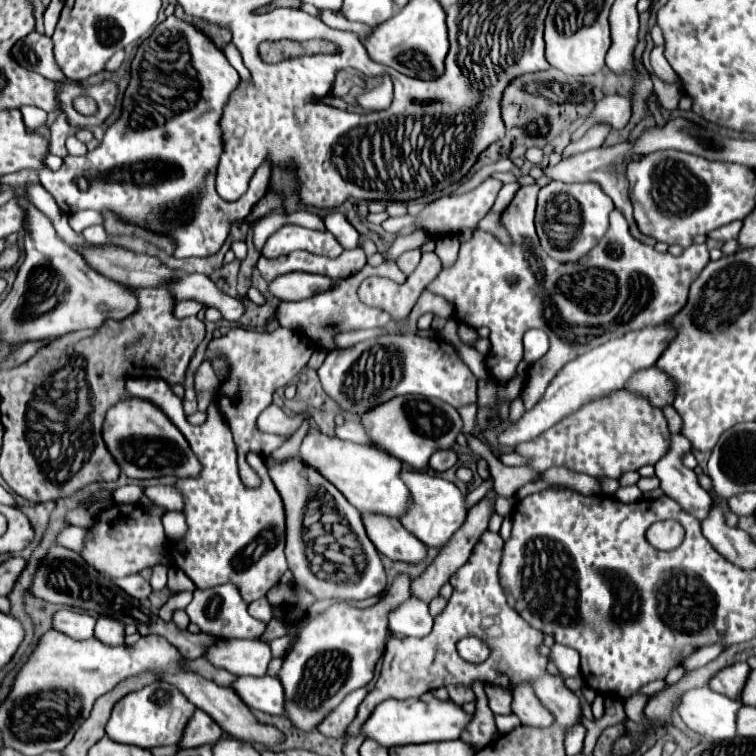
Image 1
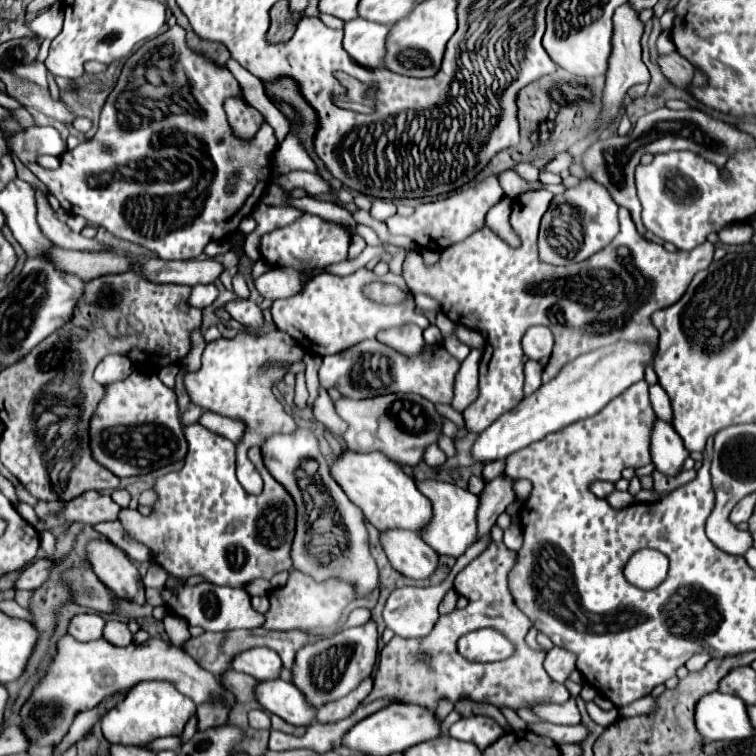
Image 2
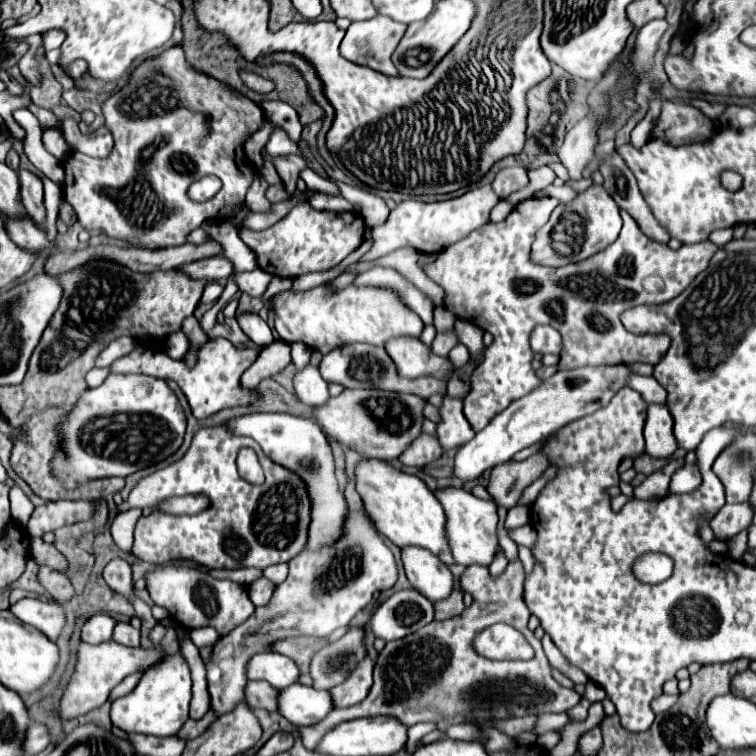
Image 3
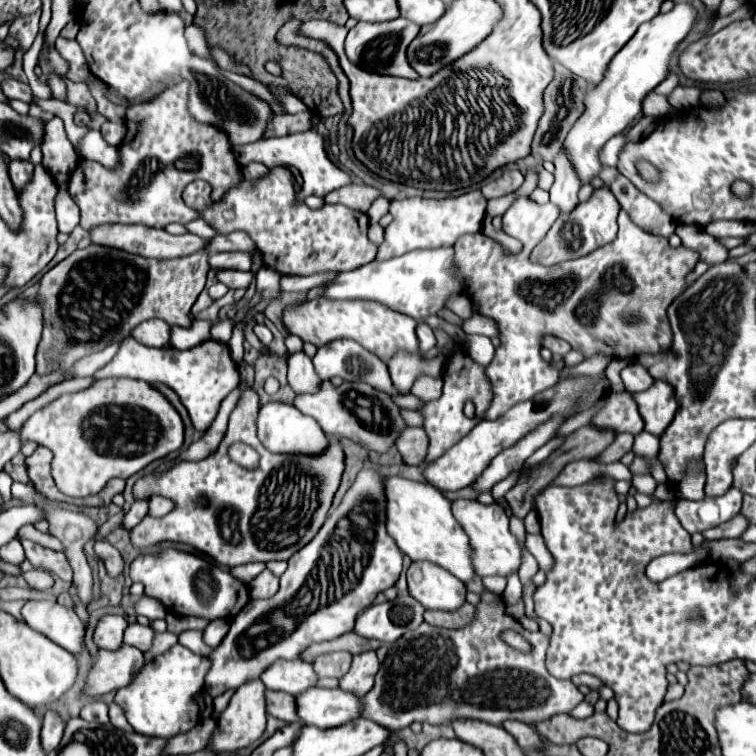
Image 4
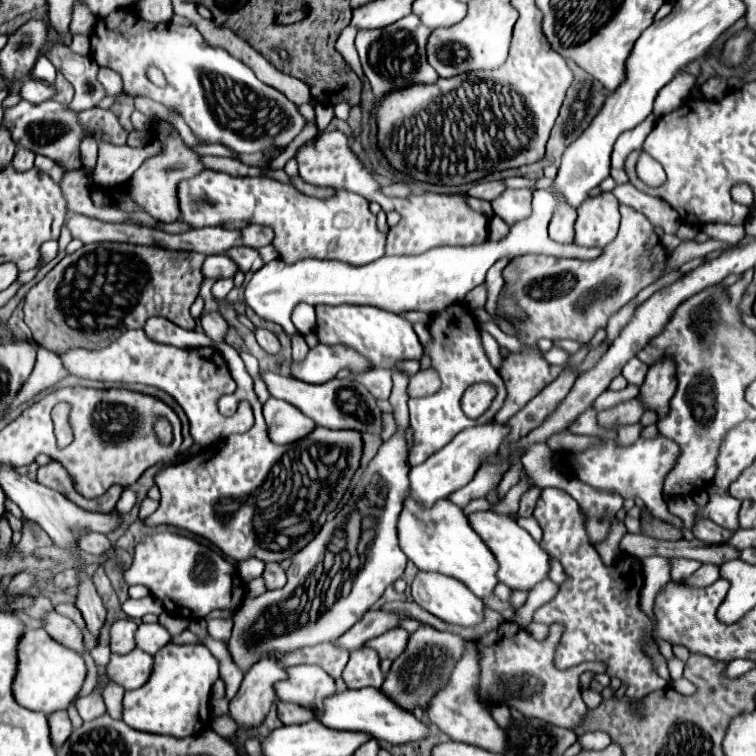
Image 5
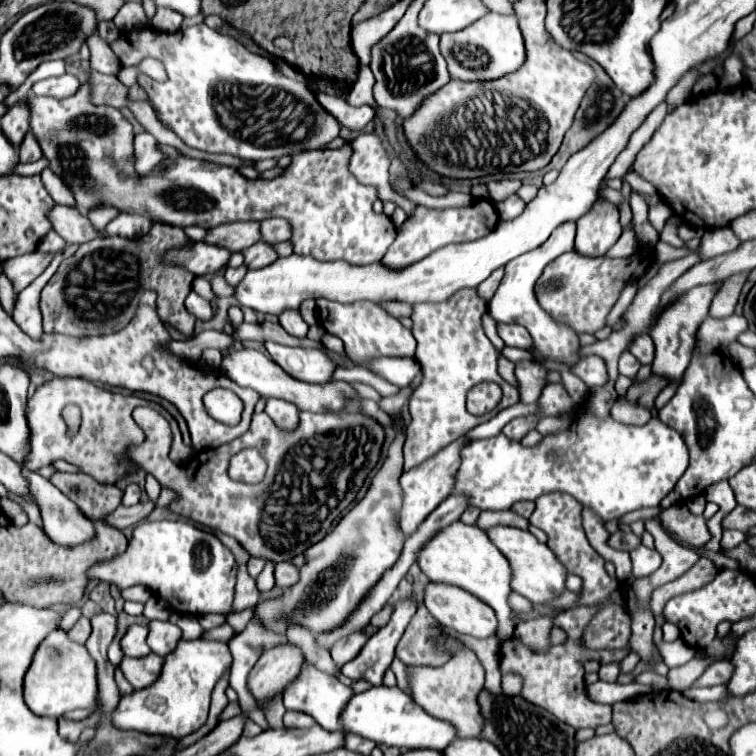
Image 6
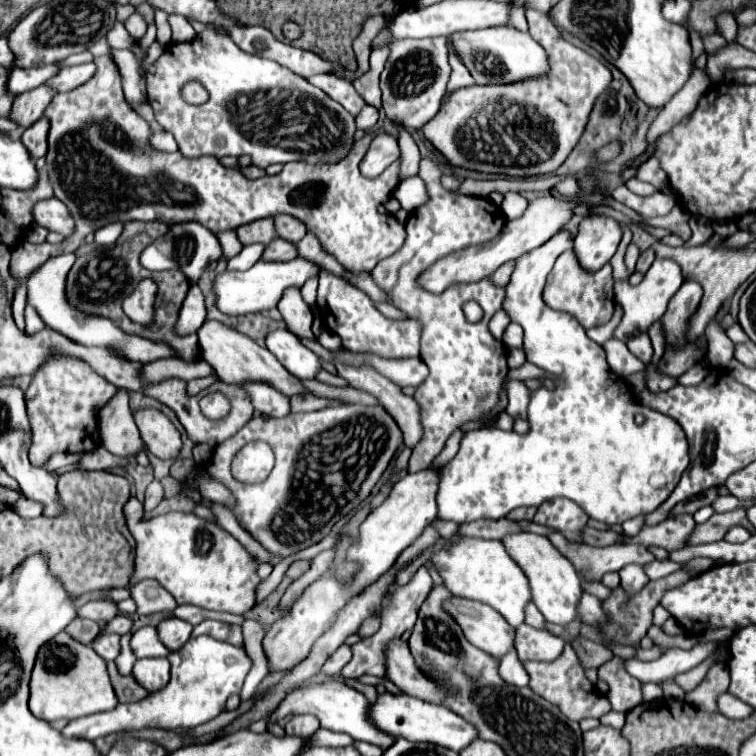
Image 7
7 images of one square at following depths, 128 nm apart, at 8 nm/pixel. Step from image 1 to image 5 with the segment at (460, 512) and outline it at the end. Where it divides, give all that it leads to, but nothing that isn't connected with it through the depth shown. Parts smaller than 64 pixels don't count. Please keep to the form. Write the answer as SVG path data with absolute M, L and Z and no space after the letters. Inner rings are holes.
M486 510L486 512L476 512L468 516L472 528L478 532L478 536L484 540L484 544L492 550L500 564L500 582L510 586L512 590L522 590L530 592L538 582L548 578L548 566L550 566L550 556L544 552L544 548L534 542L534 538L516 524L516 520L508 520L508 516L496 516L496 512Z

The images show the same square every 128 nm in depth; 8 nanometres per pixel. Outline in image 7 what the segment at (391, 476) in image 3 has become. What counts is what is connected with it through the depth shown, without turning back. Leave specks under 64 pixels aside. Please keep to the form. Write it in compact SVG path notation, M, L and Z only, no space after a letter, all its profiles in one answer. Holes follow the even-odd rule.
M460 540L456 548L448 548L448 552L440 552L436 560L432 560L438 568L444 584L452 588L454 596L462 596L468 600L476 600L498 610L510 626L524 624L526 606L532 602L532 592L528 586L528 578L520 570L520 566L510 558L504 544L498 540ZM511 651L508 656L500 662L500 676L513 686L528 686L529 675L524 666L518 662L516 651Z

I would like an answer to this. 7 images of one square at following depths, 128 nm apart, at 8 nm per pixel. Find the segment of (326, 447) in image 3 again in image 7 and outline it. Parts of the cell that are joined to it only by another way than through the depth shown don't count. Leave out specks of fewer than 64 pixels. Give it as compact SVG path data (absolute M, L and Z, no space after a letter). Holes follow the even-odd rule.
M242 382L240 388L248 392L252 406L262 414L282 418L290 412L288 396L284 396L280 390L276 390L266 382Z

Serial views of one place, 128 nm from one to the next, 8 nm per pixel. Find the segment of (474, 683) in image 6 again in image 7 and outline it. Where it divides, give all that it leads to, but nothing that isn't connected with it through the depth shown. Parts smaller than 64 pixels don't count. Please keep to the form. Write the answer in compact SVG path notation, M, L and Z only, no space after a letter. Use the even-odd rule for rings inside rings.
M400 636L392 638L386 644L384 654L386 654L386 678L390 682L394 682L406 694L412 694L426 702L440 704L436 696L432 696L432 684L428 684L428 680L420 676L420 670L412 660L406 640L402 640Z

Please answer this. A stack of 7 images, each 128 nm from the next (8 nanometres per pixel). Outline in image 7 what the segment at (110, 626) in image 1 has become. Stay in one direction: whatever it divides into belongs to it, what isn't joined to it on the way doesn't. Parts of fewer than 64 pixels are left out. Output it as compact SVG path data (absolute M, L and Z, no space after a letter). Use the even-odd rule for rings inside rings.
M172 616L172 618L168 618L168 620L162 620L162 622L156 626L156 630L158 630L160 642L162 642L170 652L174 652L174 650L180 650L182 644L190 638L190 634L192 634L192 624L186 622L186 620L180 620L180 618L176 618L176 616Z

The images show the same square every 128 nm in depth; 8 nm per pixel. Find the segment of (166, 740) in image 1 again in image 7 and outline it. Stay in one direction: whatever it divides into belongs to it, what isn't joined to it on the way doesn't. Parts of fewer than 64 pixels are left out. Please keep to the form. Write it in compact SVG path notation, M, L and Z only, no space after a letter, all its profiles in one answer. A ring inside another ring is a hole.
M210 636L190 638L180 650L170 652L168 660L172 664L172 678L160 692L152 692L148 694L148 698L136 704L118 704L112 712L70 720L62 734L66 738L84 738L94 742L96 738L116 734L122 730L196 728L216 718L224 710L226 700L232 694L240 694L244 678L252 668L252 660L246 654L244 646L226 644Z

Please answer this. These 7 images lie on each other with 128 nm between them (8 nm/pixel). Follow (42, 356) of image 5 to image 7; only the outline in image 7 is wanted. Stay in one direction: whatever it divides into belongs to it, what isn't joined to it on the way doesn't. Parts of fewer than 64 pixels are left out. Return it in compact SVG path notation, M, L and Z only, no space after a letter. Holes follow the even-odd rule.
M26 308L26 332L36 334L36 332L40 332L44 328L46 328L46 324L40 320L40 316L36 316L36 312Z

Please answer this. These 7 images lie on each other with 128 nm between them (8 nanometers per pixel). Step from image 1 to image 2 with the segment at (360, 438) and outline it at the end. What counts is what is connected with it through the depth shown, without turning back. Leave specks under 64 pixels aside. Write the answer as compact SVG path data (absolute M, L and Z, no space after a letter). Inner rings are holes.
M318 388L318 398L312 404L312 414L318 422L322 422L328 430L332 430L334 434L340 436L340 428L344 428L344 424L340 424L340 418L334 412L334 404L326 392L326 388Z

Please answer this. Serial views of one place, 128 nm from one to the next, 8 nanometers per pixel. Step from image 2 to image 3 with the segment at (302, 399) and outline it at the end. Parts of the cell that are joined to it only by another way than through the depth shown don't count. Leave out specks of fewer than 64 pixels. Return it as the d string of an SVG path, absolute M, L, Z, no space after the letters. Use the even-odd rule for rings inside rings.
M292 342L290 346L292 346L292 362L296 364L296 368L304 368L304 364L308 364L310 360L312 350L302 342Z

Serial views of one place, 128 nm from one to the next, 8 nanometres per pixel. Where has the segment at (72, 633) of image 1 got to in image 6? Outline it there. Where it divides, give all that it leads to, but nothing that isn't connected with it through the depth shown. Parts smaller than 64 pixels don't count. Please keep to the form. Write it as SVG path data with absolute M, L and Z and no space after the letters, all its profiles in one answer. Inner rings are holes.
M130 626L126 636L122 638L122 650L126 656L130 658L142 658L142 656L148 656L152 650L150 646L146 644L146 638L148 638L148 628L146 626Z

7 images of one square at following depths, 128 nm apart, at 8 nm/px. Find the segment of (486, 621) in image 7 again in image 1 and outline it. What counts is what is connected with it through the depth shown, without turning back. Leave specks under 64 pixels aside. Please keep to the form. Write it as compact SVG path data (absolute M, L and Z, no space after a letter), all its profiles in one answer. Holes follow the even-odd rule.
M362 516L362 520L376 550L390 560L418 564L426 558L426 546L398 520L388 520L388 516Z

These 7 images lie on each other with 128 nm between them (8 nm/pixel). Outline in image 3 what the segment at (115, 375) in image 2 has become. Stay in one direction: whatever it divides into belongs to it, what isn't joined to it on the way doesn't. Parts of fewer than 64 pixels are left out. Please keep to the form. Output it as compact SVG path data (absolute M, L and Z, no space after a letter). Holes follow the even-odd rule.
M92 368L92 370L86 374L84 380L86 380L88 388L94 388L94 386L100 386L108 374L110 374L108 368Z

